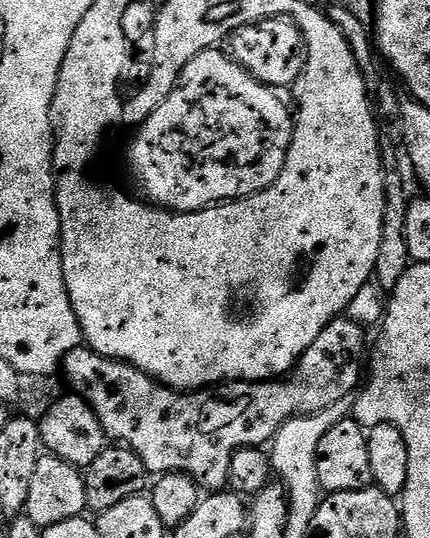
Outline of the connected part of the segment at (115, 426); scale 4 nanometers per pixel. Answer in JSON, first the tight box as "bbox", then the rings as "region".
{"bbox":[60,315,368,491],"region":[[[348,315],[336,317],[328,323],[328,327],[324,327],[324,331],[320,331],[320,335],[316,335],[316,343],[312,343],[312,347],[304,351],[302,360],[285,379],[228,381],[197,391],[172,390],[127,361],[117,361],[115,357],[102,357],[89,347],[68,351],[68,355],[62,361],[60,373],[61,376],[66,376],[67,383],[74,388],[71,390],[90,404],[107,438],[119,446],[132,450],[144,463],[147,474],[186,473],[203,490],[222,491],[227,488],[230,480],[230,464],[236,451],[262,447],[273,442],[284,423],[288,423],[294,417],[325,413],[341,406],[341,401],[346,396],[349,398],[359,388],[364,377],[364,362],[368,357],[366,333],[367,330]]]}

